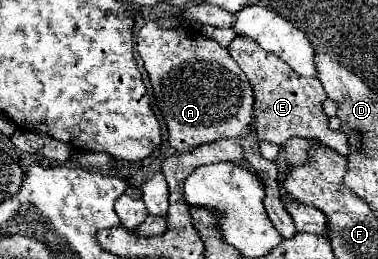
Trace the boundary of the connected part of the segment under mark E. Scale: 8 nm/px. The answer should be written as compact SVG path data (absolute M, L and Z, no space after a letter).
M238 34L230 42L228 52L248 76L254 90L254 118L248 128L248 136L256 134L258 142L272 142L278 146L294 136L318 138L322 140L322 144L330 146L342 156L348 154L348 142L344 132L328 128L328 118L322 112L322 104L328 96L318 78L298 76L286 62L282 62L276 54L262 50L250 36Z

